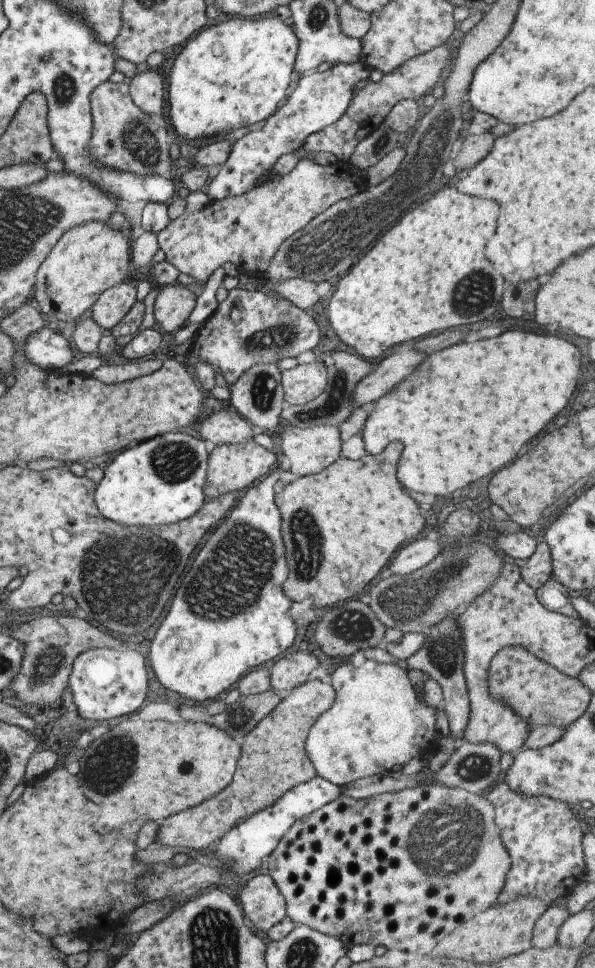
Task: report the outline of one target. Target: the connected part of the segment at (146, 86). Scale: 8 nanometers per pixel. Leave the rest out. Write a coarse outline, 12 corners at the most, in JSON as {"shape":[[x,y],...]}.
{"shape":[[155,69],[127,82],[131,100],[143,112],[160,116],[163,92]]}

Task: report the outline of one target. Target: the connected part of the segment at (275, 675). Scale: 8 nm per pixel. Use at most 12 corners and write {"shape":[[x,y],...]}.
{"shape":[[292,652],[269,669],[269,684],[286,694],[318,666],[309,653]]}

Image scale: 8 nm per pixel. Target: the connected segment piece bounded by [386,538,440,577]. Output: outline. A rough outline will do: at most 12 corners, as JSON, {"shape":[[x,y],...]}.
{"shape":[[419,538],[403,546],[387,575],[404,576],[439,554],[439,542]]}

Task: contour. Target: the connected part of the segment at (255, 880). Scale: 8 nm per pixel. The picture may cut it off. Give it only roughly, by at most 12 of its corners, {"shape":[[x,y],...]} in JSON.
{"shape":[[264,871],[246,879],[237,903],[260,935],[286,916]]}

